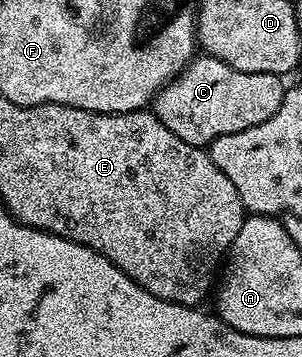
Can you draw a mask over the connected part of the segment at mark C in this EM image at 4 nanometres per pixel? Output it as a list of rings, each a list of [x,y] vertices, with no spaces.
[[[201,53],[171,82],[160,87],[154,99],[154,113],[178,140],[207,147],[218,136],[242,132],[262,124],[262,120],[270,120],[282,108],[285,89],[285,79],[279,74],[238,72],[238,68]]]

